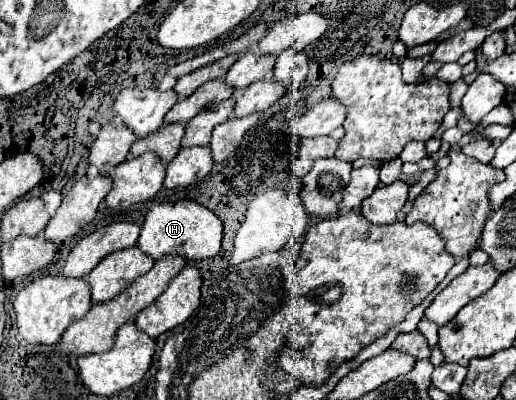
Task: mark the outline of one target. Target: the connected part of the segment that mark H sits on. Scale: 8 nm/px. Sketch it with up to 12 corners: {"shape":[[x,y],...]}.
{"shape":[[195,201],[153,203],[137,247],[207,259],[223,223]]}

